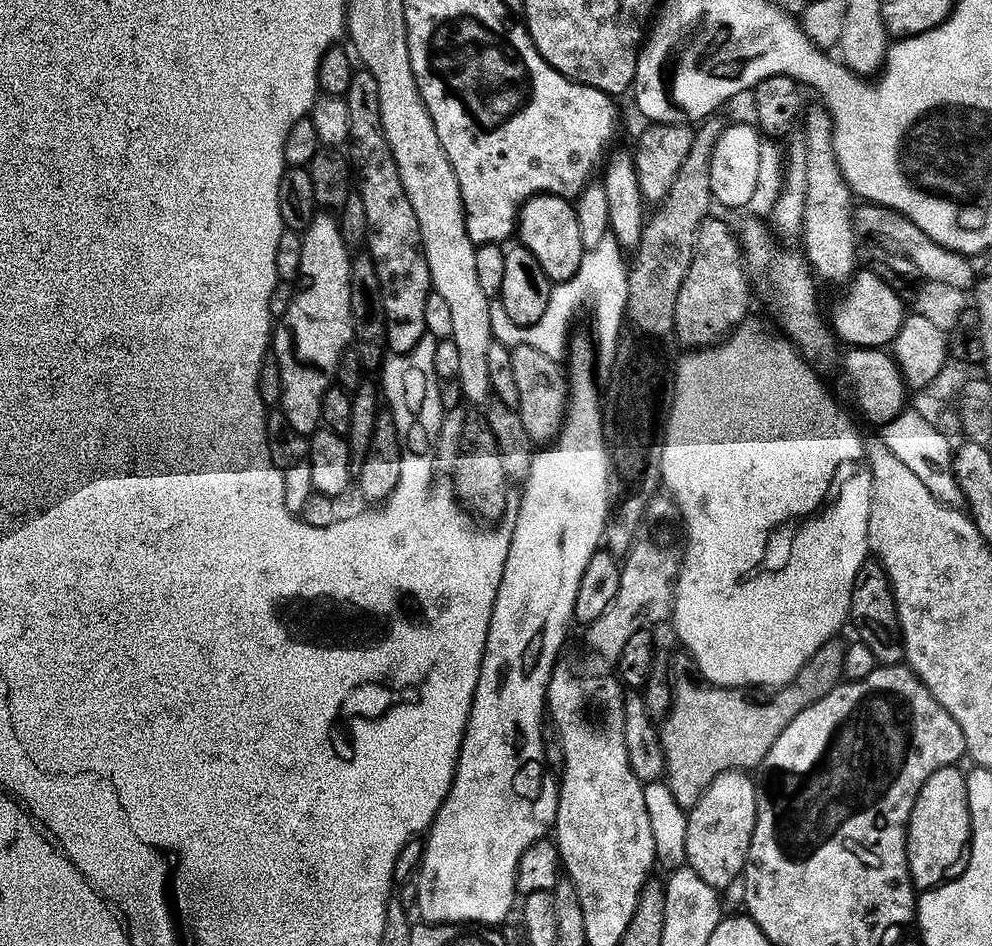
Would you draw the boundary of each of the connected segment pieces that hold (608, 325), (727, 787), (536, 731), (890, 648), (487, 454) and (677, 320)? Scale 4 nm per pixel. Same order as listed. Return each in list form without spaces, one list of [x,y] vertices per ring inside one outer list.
[[[610,230],[602,237],[598,246],[585,250],[575,277],[564,283],[553,284],[545,313],[538,322],[520,324],[512,321],[510,314],[498,298],[489,301],[490,328],[493,339],[510,350],[518,345],[530,346],[546,354],[551,360],[561,361],[566,350],[568,330],[574,314],[583,306],[586,298],[592,306],[594,338],[596,340],[597,365],[611,369],[624,323],[626,301],[629,298],[629,278],[626,256],[614,233]]]
[[[741,769],[724,771],[714,778],[714,782],[703,792],[698,803],[688,812],[685,863],[702,878],[702,882],[717,890],[728,888],[735,880],[737,883],[741,879],[745,858],[748,856],[757,814],[755,781],[749,776],[749,773]]]
[[[572,360],[566,364],[566,377],[567,377],[567,413],[563,419],[562,425],[560,425],[560,431],[557,433],[554,440],[552,440],[550,446],[541,447],[538,450],[532,452],[532,461],[530,462],[530,470],[528,475],[524,477],[522,481],[522,487],[524,487],[524,493],[520,496],[520,509],[516,512],[516,524],[511,525],[512,537],[510,538],[510,546],[508,547],[508,557],[504,563],[504,573],[502,574],[502,582],[498,586],[498,594],[496,595],[496,611],[490,614],[490,626],[488,627],[488,633],[486,634],[486,646],[484,647],[484,653],[482,654],[482,662],[480,663],[480,673],[478,674],[478,682],[476,683],[476,689],[474,690],[474,698],[472,699],[472,709],[468,715],[468,721],[464,727],[464,737],[462,738],[462,746],[460,747],[460,753],[458,754],[458,762],[456,763],[456,773],[452,779],[452,785],[450,790],[446,794],[446,798],[442,802],[442,806],[438,810],[438,814],[432,820],[432,825],[429,826],[426,833],[426,839],[428,841],[424,844],[424,861],[420,864],[420,881],[416,884],[416,908],[420,911],[419,919],[421,921],[430,924],[454,924],[457,926],[500,926],[500,923],[508,916],[508,911],[513,908],[518,900],[518,893],[516,890],[516,867],[518,862],[522,858],[522,854],[530,847],[534,841],[545,839],[553,831],[556,822],[556,807],[558,806],[558,798],[560,797],[558,791],[558,780],[557,777],[550,773],[549,768],[545,764],[544,760],[544,744],[542,734],[540,733],[541,725],[545,723],[546,720],[546,701],[548,698],[548,683],[552,677],[552,671],[556,665],[558,657],[561,655],[560,647],[564,644],[564,639],[568,636],[568,623],[571,625],[573,623],[574,617],[572,611],[574,610],[574,598],[578,594],[578,582],[582,582],[582,570],[586,570],[586,562],[590,562],[590,558],[598,551],[601,547],[604,538],[604,529],[608,523],[608,517],[610,515],[610,500],[608,504],[608,496],[610,497],[610,465],[608,462],[608,447],[604,441],[604,421],[602,419],[602,396],[598,391],[596,393],[596,380],[592,377],[592,368],[594,369],[593,363],[591,364],[586,360]]]
[[[865,559],[854,578],[848,607],[848,620],[850,628],[852,624],[853,630],[856,631],[855,639],[860,640],[869,648],[870,654],[874,654],[877,665],[899,664],[904,660],[904,641],[898,638],[900,623],[892,587],[888,581],[888,575],[884,572],[884,567],[876,563],[875,559]]]
[[[468,414],[465,418],[460,455],[457,458],[454,471],[455,478],[455,493],[477,517],[479,517],[478,515],[485,516],[488,519],[485,521],[488,522],[499,521],[496,519],[503,514],[504,507],[508,504],[508,484],[510,485],[510,477],[504,471],[500,447],[490,430],[487,419],[483,415],[474,416],[474,414]]]
[[[709,218],[700,224],[698,238],[694,246],[694,258],[690,262],[690,270],[686,270],[686,278],[678,290],[678,302],[674,306],[674,326],[676,338],[685,349],[699,350],[711,346],[724,339],[733,328],[745,323],[748,312],[748,288],[750,276],[744,267],[744,258],[740,250],[740,242],[735,231],[728,229],[724,220]]]

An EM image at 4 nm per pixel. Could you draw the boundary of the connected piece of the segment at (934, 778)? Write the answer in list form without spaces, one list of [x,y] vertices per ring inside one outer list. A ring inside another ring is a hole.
[[[956,766],[934,770],[934,774],[930,774],[926,782],[922,782],[918,798],[914,798],[914,810],[910,810],[908,819],[906,858],[910,878],[917,889],[936,888],[960,874],[961,858],[972,839],[970,806],[966,794],[968,778],[960,770]]]

